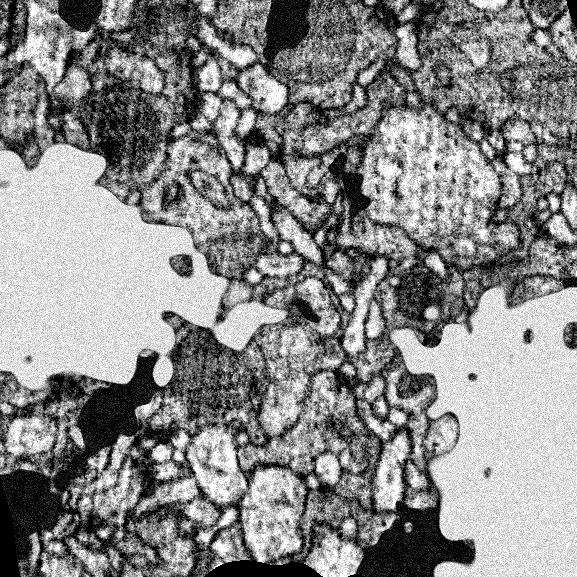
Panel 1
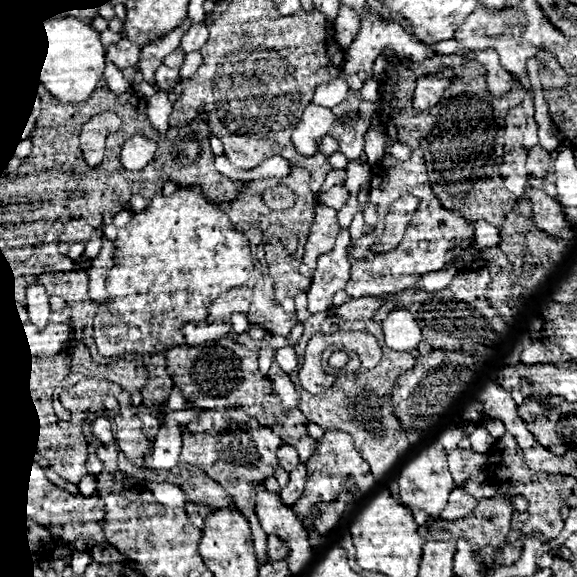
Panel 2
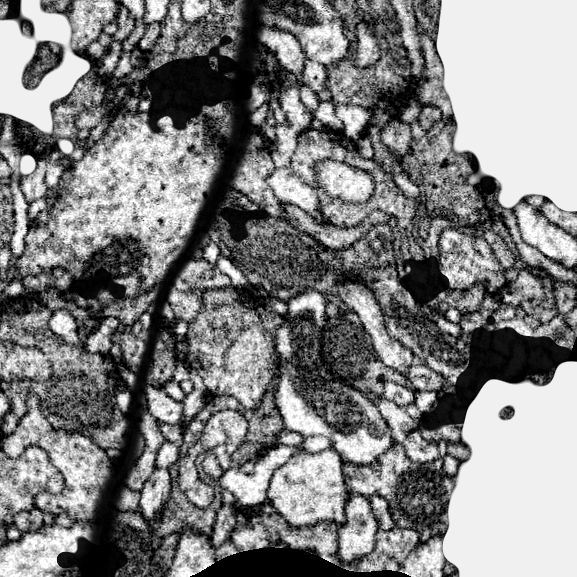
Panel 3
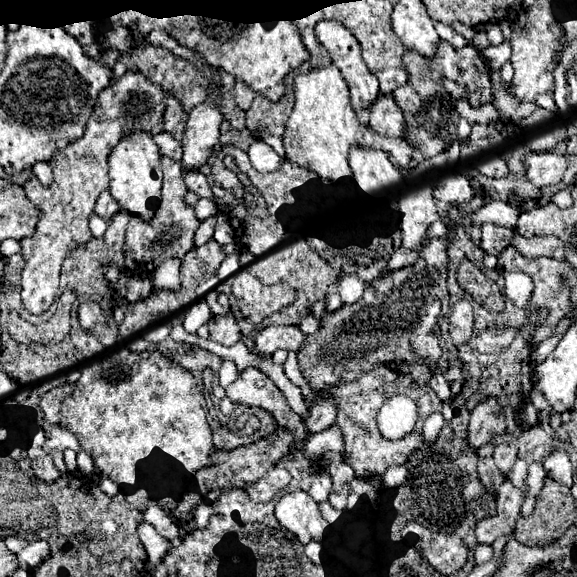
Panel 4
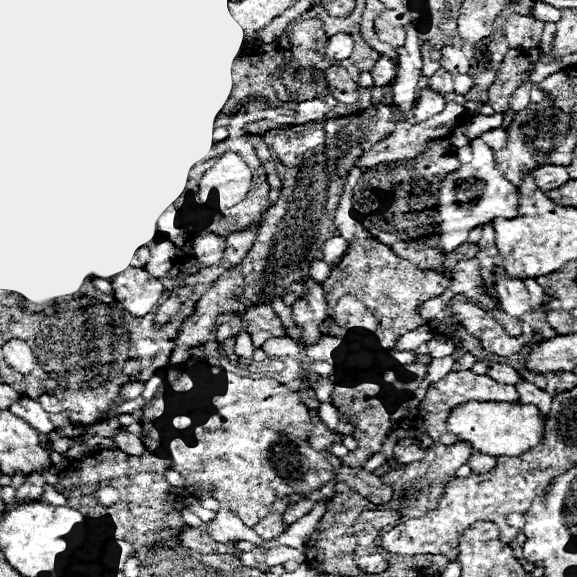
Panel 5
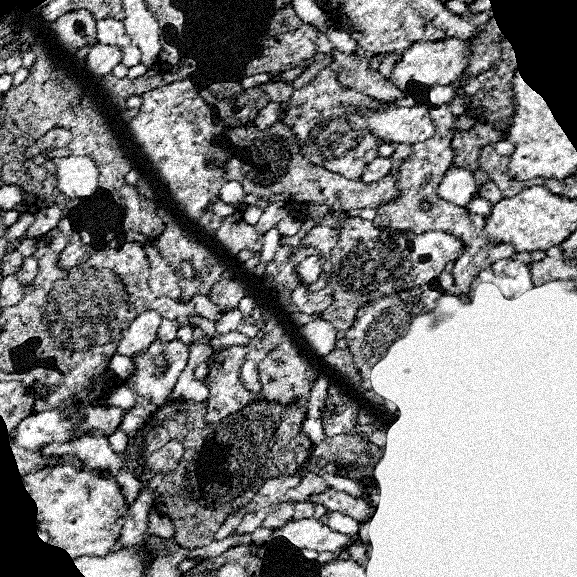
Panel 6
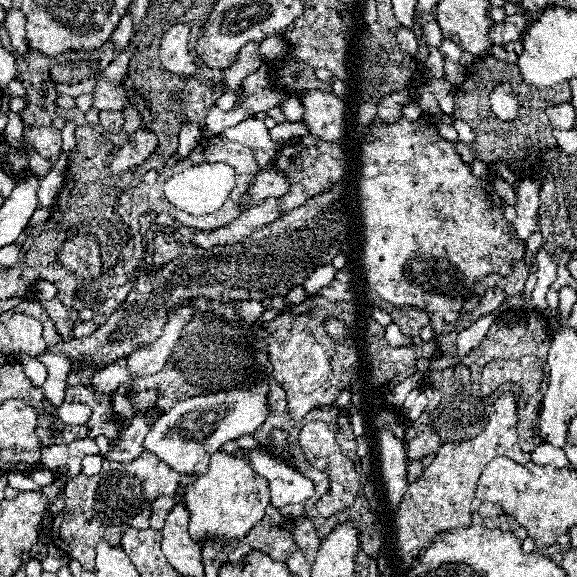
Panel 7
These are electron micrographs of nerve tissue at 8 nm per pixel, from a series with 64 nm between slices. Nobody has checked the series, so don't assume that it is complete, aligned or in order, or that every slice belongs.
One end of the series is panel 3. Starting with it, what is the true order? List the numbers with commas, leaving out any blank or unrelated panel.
3, 7, 5, 4, 1, 2, 6

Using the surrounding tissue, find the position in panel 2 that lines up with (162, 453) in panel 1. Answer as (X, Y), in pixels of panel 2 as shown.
(476, 442)

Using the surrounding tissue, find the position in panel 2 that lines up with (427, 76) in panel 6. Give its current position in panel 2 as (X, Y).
(239, 548)

